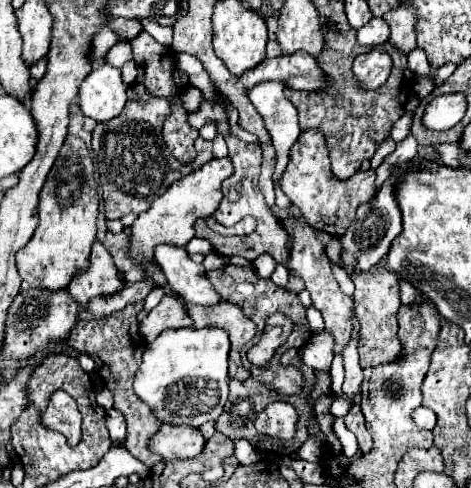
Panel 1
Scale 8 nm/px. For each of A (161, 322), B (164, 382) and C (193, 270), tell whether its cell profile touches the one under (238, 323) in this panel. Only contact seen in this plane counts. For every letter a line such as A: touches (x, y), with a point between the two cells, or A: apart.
A: touches (188, 314)
B: touches (228, 338)
C: touches (202, 305)

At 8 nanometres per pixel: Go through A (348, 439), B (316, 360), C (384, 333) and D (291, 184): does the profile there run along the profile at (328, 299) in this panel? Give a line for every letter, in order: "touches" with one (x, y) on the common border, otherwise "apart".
A: apart
B: touches (332, 336)
C: touches (353, 305)
D: touches (303, 217)

